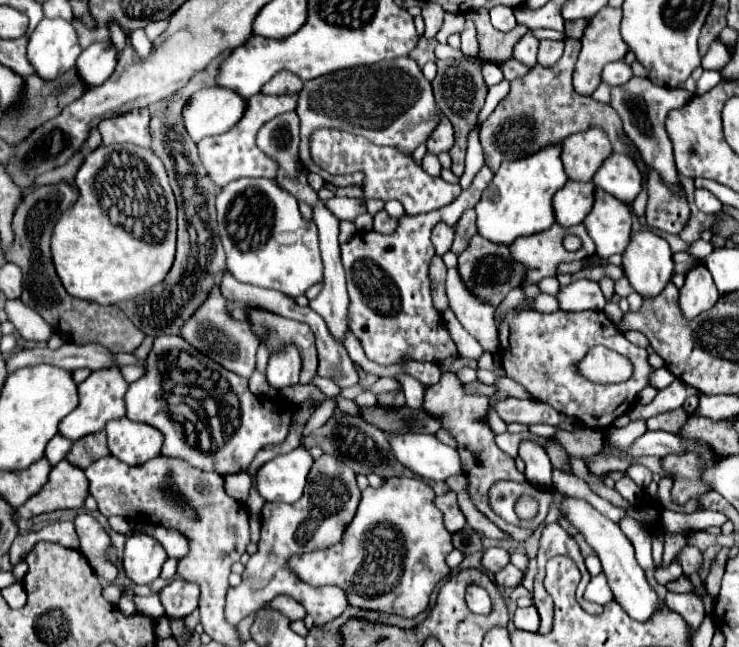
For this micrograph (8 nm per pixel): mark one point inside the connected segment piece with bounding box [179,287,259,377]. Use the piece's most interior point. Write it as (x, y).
(212, 331)

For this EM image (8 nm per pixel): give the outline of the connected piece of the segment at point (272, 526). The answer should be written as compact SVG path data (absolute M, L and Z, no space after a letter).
M323 453L319 459L313 461L305 485L305 493L297 503L265 503L261 511L259 549L247 561L245 571L241 575L243 581L237 587L229 589L227 593L225 621L237 625L241 619L255 613L277 595L289 595L297 599L315 619L315 625L323 625L337 619L347 607L345 591L341 591L339 587L305 585L291 573L287 561L295 553L309 553L339 543L343 531L347 529L349 521L357 511L359 501L361 501L361 491L357 487L355 471L349 465L341 463L337 457Z

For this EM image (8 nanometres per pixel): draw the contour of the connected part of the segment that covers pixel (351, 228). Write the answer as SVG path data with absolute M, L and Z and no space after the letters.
M341 221L339 225L339 237L338 237L340 244L349 241L349 239L351 239L351 237L353 237L353 235L355 235L355 233L357 232L358 231L353 222Z

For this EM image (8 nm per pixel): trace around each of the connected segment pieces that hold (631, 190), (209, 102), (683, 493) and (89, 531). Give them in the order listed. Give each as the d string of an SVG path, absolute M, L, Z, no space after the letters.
M613 153L595 173L593 183L597 183L597 187L607 191L609 195L623 199L625 203L631 203L641 191L641 179L643 177L639 169L629 155Z
M223 87L197 91L183 109L187 133L197 143L207 135L229 131L245 113L245 103L247 99Z
M667 455L661 459L661 467L673 475L673 499L683 505L689 499L699 499L701 495L705 495L707 491L711 491L711 487L707 483L703 483L701 479L701 457L699 455Z
M79 513L75 519L75 529L81 539L81 553L89 559L95 573L105 581L113 583L117 579L117 567L105 559L105 551L111 539L101 527L101 523L89 513Z

